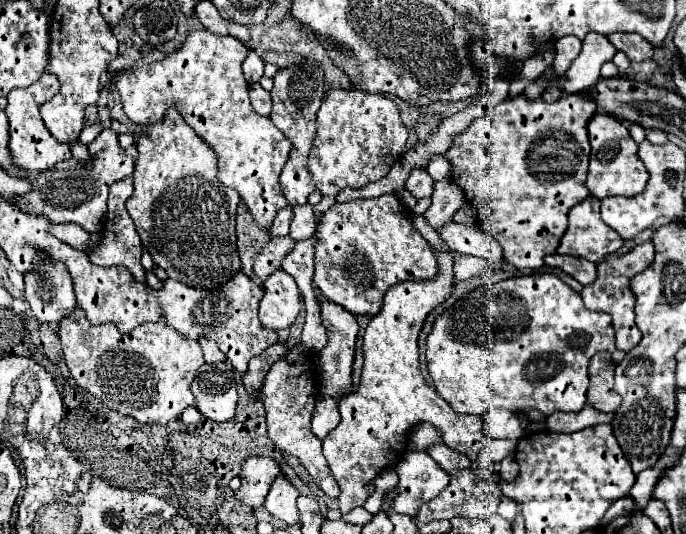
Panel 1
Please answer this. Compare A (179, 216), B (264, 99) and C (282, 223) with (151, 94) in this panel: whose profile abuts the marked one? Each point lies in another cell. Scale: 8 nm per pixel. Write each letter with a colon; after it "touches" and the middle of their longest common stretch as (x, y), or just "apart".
A: touches (203, 140)
B: touches (252, 106)
C: touches (276, 214)

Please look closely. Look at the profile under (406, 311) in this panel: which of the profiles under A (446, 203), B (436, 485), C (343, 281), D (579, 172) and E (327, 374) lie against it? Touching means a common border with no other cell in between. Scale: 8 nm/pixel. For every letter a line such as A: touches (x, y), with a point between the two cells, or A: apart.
A: touches (444, 222)
B: touches (400, 460)
C: touches (409, 280)
D: touches (491, 235)
E: touches (347, 394)

